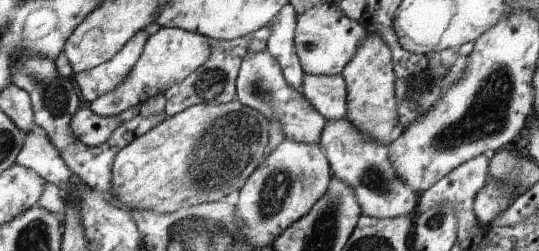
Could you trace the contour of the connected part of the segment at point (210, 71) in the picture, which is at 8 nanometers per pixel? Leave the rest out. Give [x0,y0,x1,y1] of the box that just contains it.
[167,35,251,116]

